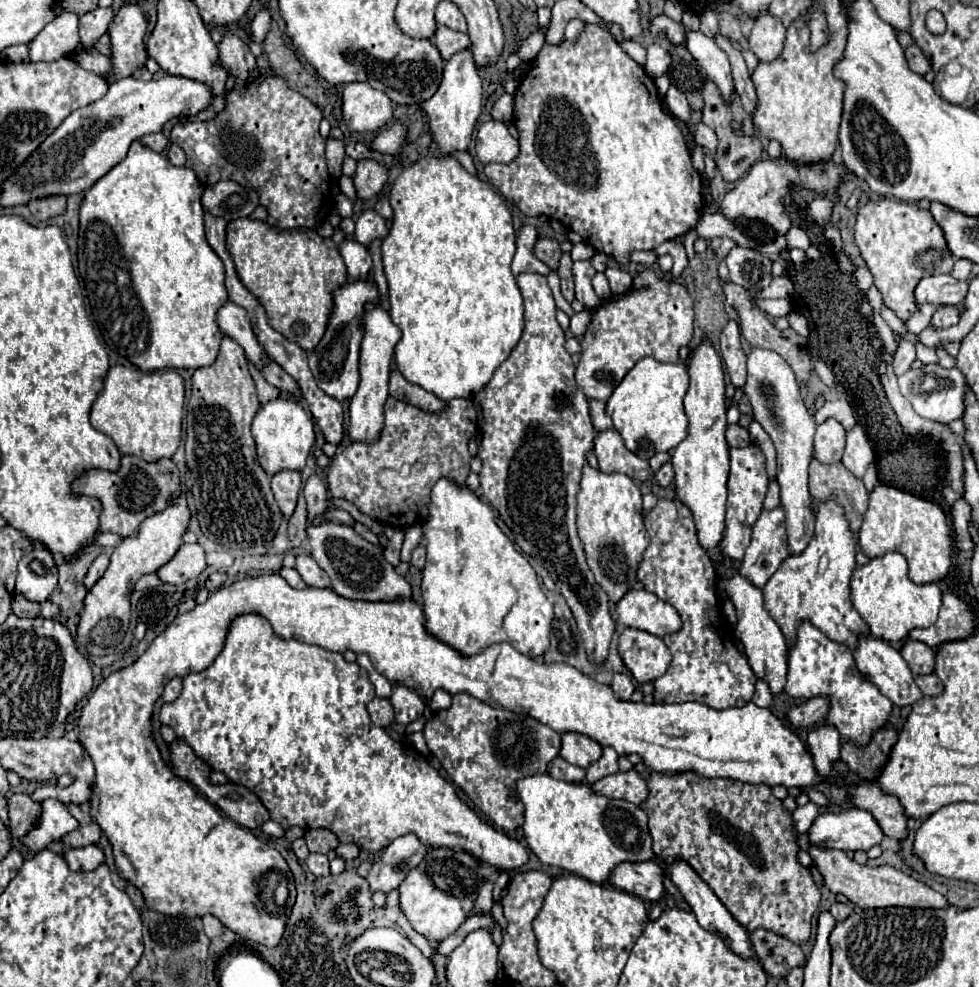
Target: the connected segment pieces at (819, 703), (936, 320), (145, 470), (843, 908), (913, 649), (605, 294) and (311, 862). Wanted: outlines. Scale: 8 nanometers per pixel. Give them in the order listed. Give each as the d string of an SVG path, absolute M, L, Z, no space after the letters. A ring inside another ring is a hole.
M814 698L814 700L808 700L796 708L792 708L788 714L786 714L786 720L790 726L794 728L808 728L812 726L814 722L822 720L824 714L828 710L828 700L824 698Z
M940 306L936 314L932 316L932 326L936 328L948 328L954 326L960 320L960 310L954 306Z
M124 454L120 468L116 472L104 470L104 476L102 470L98 472L98 486L88 488L88 484L84 484L82 478L80 480L76 478L72 482L72 494L76 496L90 494L92 498L98 498L102 504L98 532L114 532L126 538L126 536L136 536L138 526L144 518L164 510L168 506L168 496L178 492L178 486L180 486L180 476L172 460L160 458L158 462L146 462L138 456Z
M836 902L836 904L830 906L830 914L836 918L836 922L846 920L846 918L850 916L850 912L852 912L852 906L848 906L848 904L840 904L840 902Z
M908 638L908 640L904 640L900 654L906 660L906 664L910 666L914 676L934 672L934 650L928 644Z
M598 272L598 274L594 276L592 284L594 284L594 290L596 290L598 298L610 298L610 296L612 296L610 286L608 286L608 280L606 280L606 276L604 276L604 274L600 274L600 272Z
M310 854L308 860L306 860L310 872L314 876L330 876L330 870L328 870L328 858L324 854Z

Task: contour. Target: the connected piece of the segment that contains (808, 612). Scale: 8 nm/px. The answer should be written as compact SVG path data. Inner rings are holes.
M834 498L820 502L816 510L816 532L808 548L800 556L786 558L762 590L764 608L782 628L788 646L796 642L796 628L802 620L810 620L830 640L850 648L856 646L856 634L868 634L868 626L862 622L850 600L850 578L856 568L854 556L856 534L850 530L844 508L840 508Z

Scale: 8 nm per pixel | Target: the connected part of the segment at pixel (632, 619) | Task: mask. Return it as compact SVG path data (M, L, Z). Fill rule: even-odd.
M628 590L614 604L614 616L618 624L650 632L658 638L676 632L682 626L678 612L646 590Z

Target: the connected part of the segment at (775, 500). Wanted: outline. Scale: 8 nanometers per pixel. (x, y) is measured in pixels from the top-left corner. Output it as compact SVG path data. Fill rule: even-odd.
M772 482L768 486L768 494L766 494L766 500L764 500L764 510L772 510L780 504L780 494L778 494L778 482Z

